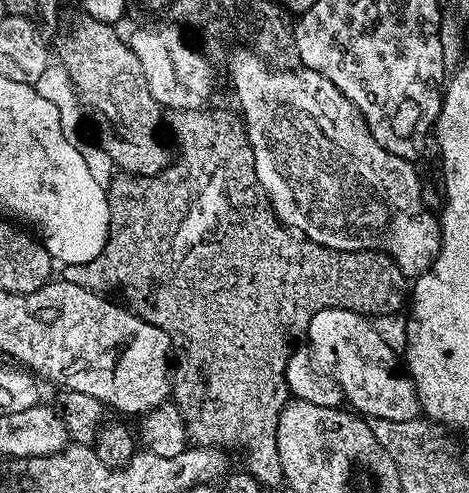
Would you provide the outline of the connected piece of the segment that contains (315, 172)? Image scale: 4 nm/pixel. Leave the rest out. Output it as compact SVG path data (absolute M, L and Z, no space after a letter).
M253 48L234 49L230 53L230 77L234 80L234 91L238 95L237 108L240 110L246 127L246 133L250 137L250 145L254 149L254 170L258 176L258 182L262 185L263 191L270 198L270 206L274 208L274 214L287 229L295 234L301 235L307 241L314 241L318 245L323 245L329 249L339 249L340 251L368 251L376 249L379 253L386 253L394 260L396 267L400 267L402 274L413 279L421 273L430 270L430 265L436 259L438 248L442 246L442 226L439 218L434 217L426 210L426 205L422 202L422 185L418 182L418 173L414 170L413 160L392 155L368 131L366 120L360 115L360 111L349 99L342 94L324 75L316 71L299 67L297 69L278 69L272 71L271 66L263 58L259 57Z

